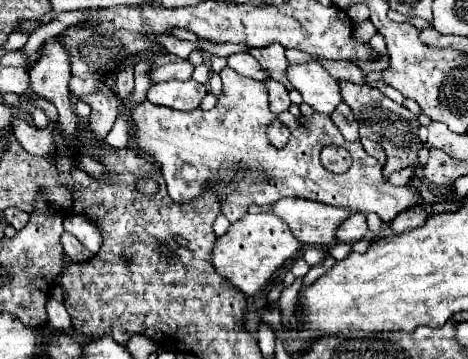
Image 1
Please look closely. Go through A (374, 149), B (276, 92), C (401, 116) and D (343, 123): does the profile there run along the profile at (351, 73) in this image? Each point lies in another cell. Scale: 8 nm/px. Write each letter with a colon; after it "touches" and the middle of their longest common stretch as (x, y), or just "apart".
A: apart
B: apart
C: touches (353, 82)
D: apart

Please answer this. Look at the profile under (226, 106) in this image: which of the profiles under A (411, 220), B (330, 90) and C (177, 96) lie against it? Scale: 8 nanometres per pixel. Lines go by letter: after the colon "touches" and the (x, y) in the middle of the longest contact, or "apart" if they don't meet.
A: touches (405, 210)
B: touches (322, 113)
C: touches (171, 107)

